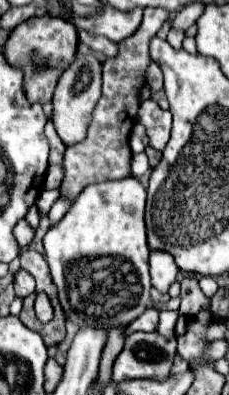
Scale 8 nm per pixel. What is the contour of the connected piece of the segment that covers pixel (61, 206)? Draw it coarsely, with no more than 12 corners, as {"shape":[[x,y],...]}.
{"shape":[[63,197],[51,207],[51,223],[57,223],[67,209],[71,199]]}

